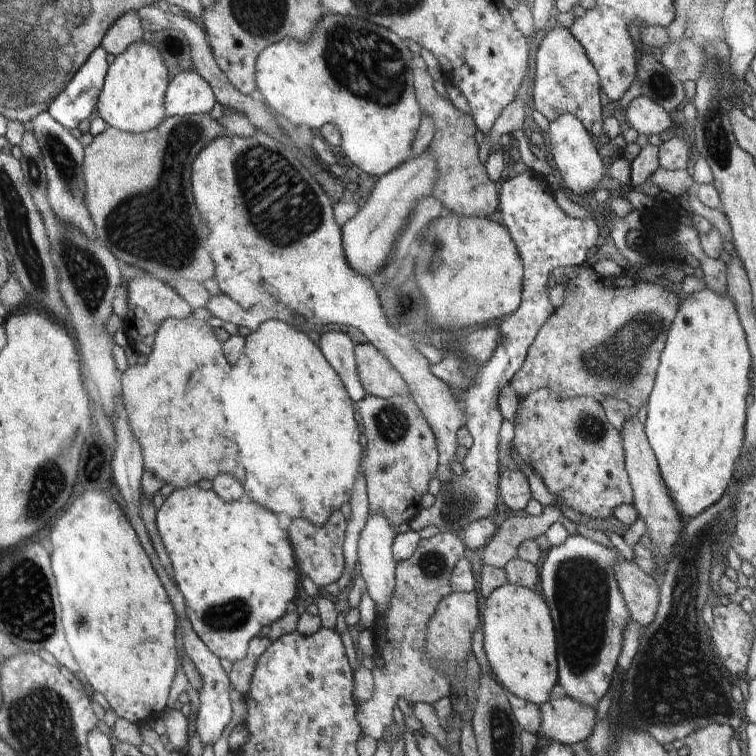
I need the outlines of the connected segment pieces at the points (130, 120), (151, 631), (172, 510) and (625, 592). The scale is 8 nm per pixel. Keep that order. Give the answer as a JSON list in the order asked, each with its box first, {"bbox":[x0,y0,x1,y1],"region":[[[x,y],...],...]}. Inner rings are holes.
[{"bbox":[96,39,170,133],"region":[[[146,39],[131,44],[109,64],[96,108],[104,122],[129,133],[143,133],[160,126],[166,118],[165,94],[170,82],[169,70],[160,51]]]},{"bbox":[50,491,179,726],"region":[[[84,491],[78,496],[73,496],[70,508],[60,514],[60,518],[56,520],[54,528],[50,530],[50,540],[52,540],[52,572],[56,576],[56,586],[58,586],[58,594],[60,594],[60,602],[62,602],[62,622],[64,622],[64,632],[70,644],[70,650],[78,662],[79,670],[86,676],[88,680],[88,687],[91,691],[100,692],[102,696],[106,697],[108,704],[118,717],[128,720],[137,726],[142,724],[152,724],[160,714],[165,710],[168,704],[168,692],[176,674],[176,669],[179,665],[178,654],[178,618],[175,614],[171,600],[166,589],[162,586],[159,576],[156,574],[146,551],[143,549],[138,535],[134,527],[130,524],[127,516],[124,514],[122,507],[112,498],[110,492],[104,491]]]},{"bbox":[157,484,298,663],"region":[[[196,484],[188,485],[186,488],[175,489],[170,496],[165,499],[160,510],[157,510],[157,527],[162,542],[166,547],[166,552],[172,561],[177,587],[180,589],[187,604],[185,608],[186,618],[190,621],[194,632],[206,645],[206,648],[210,650],[210,653],[216,655],[219,659],[228,658],[228,660],[233,663],[241,661],[247,655],[247,648],[250,640],[254,637],[258,637],[260,630],[262,630],[264,626],[271,625],[287,613],[286,604],[288,604],[290,600],[294,600],[296,590],[298,590],[295,552],[292,548],[288,532],[282,530],[278,525],[277,514],[254,501],[243,502],[242,500],[239,500],[226,502],[225,500],[222,500],[213,489],[204,490]]]},{"bbox":[614,559,661,627],"region":[[[625,559],[615,565],[614,574],[631,620],[647,627],[655,619],[661,600],[659,582]]]}]

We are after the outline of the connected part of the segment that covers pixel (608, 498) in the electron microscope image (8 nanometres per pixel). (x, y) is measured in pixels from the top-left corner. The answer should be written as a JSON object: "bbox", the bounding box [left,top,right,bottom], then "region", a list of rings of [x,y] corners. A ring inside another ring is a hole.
{"bbox":[511,388,633,519],"region":[[[541,388],[527,394],[518,410],[518,419],[515,426],[515,437],[511,442],[511,446],[531,467],[543,478],[545,485],[557,497],[560,497],[565,503],[568,503],[575,511],[582,511],[584,514],[594,519],[604,519],[613,516],[614,508],[620,504],[633,504],[633,488],[631,487],[628,473],[625,467],[625,452],[623,447],[623,438],[621,432],[616,430],[615,426],[607,419],[603,406],[592,397],[572,397],[559,399],[549,388]]]}

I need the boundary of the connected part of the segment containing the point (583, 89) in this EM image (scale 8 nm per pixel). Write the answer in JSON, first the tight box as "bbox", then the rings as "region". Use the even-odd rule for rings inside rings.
{"bbox":[534,25,604,136],"region":[[[555,25],[536,51],[536,73],[534,76],[535,109],[548,120],[554,122],[564,113],[573,114],[592,135],[604,136],[600,105],[599,76],[592,62],[587,57],[585,48],[572,36],[568,29]]]}

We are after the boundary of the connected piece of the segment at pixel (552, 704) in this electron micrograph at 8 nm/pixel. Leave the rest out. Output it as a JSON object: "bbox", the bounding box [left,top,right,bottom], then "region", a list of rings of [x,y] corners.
{"bbox":[538,697,596,746],"region":[[[563,697],[557,700],[549,700],[540,706],[542,724],[538,738],[548,737],[549,739],[561,742],[570,746],[575,742],[584,742],[591,734],[596,724],[596,708],[587,707],[570,697]]]}

